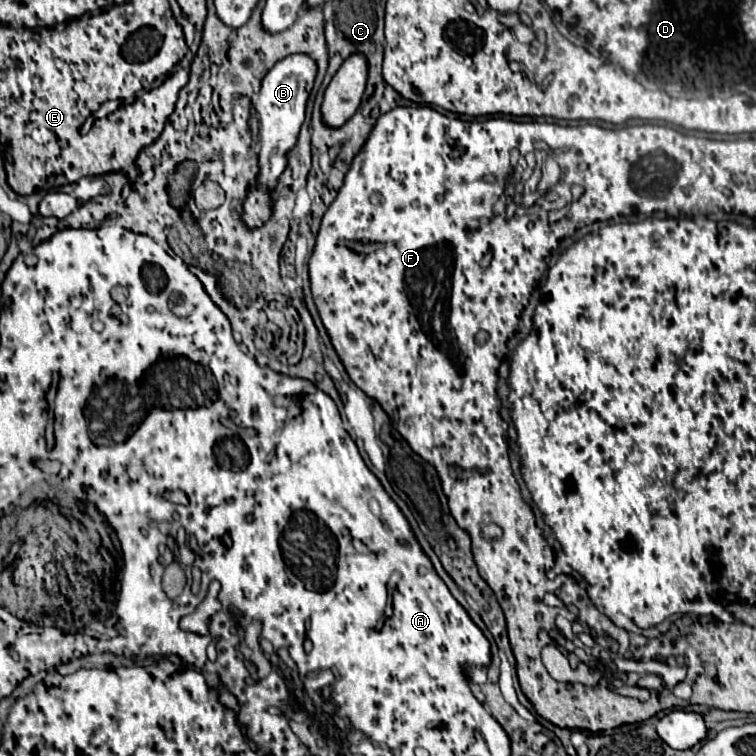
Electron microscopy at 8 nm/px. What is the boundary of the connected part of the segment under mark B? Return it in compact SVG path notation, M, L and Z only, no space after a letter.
M291 54L279 60L261 82L261 92L255 104L255 110L261 122L261 150L259 150L261 172L259 172L259 186L255 190L249 190L245 204L243 204L247 226L261 226L271 216L267 190L275 186L275 178L279 178L279 174L285 170L285 164L287 164L285 154L297 142L299 128L305 120L305 104L311 94L315 76L317 76L317 62L311 56Z

